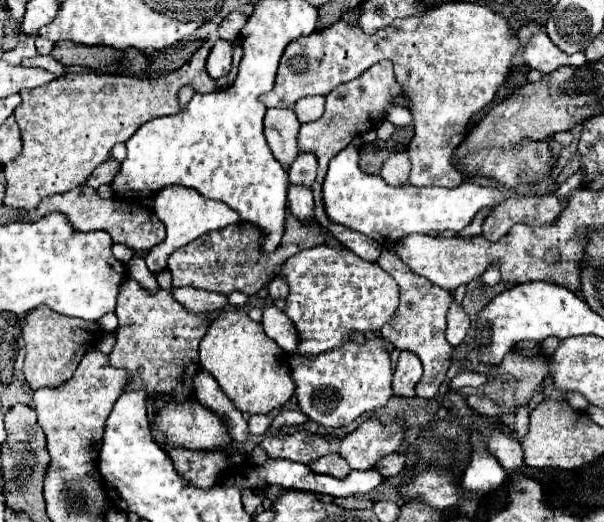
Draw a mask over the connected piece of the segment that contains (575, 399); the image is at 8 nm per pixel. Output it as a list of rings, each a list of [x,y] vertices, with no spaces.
[[[568,392],[568,394],[566,394],[566,402],[568,402],[574,410],[578,410],[578,412],[582,412],[582,410],[586,410],[586,408],[588,408],[586,398],[584,398],[584,396],[580,396],[578,392]]]

